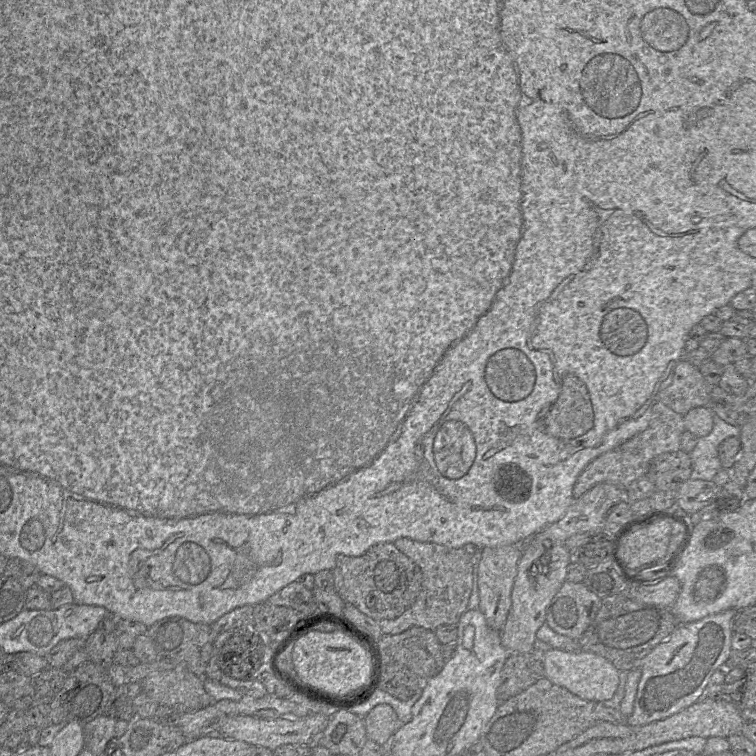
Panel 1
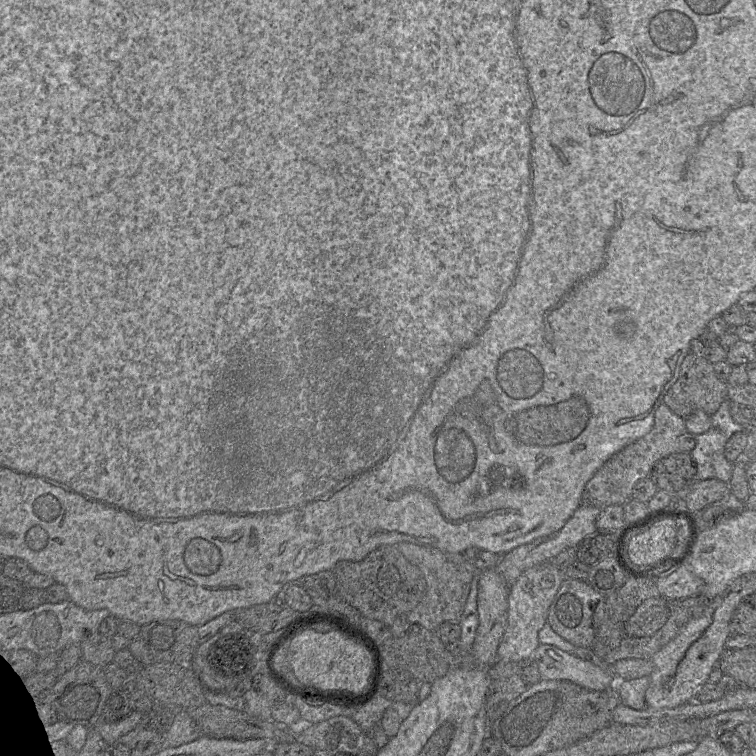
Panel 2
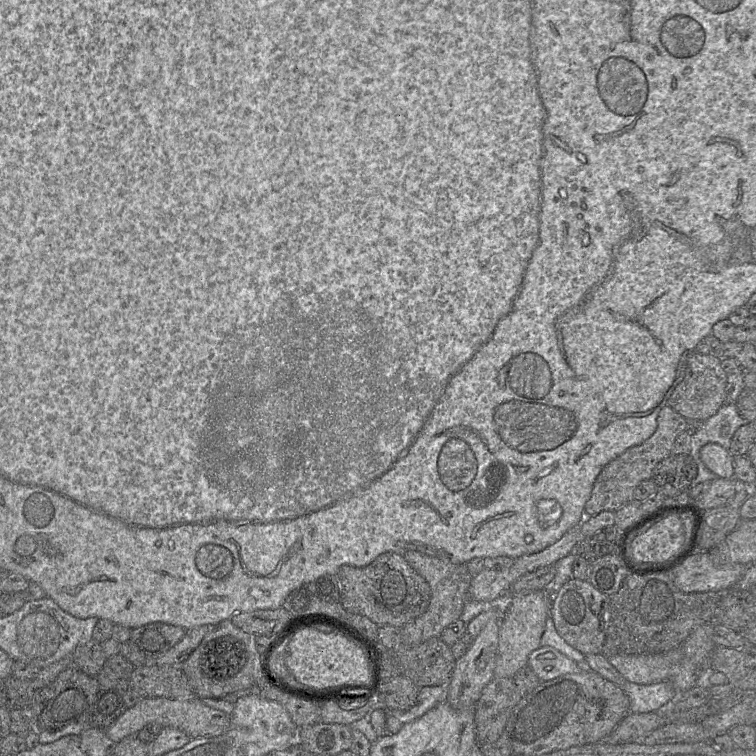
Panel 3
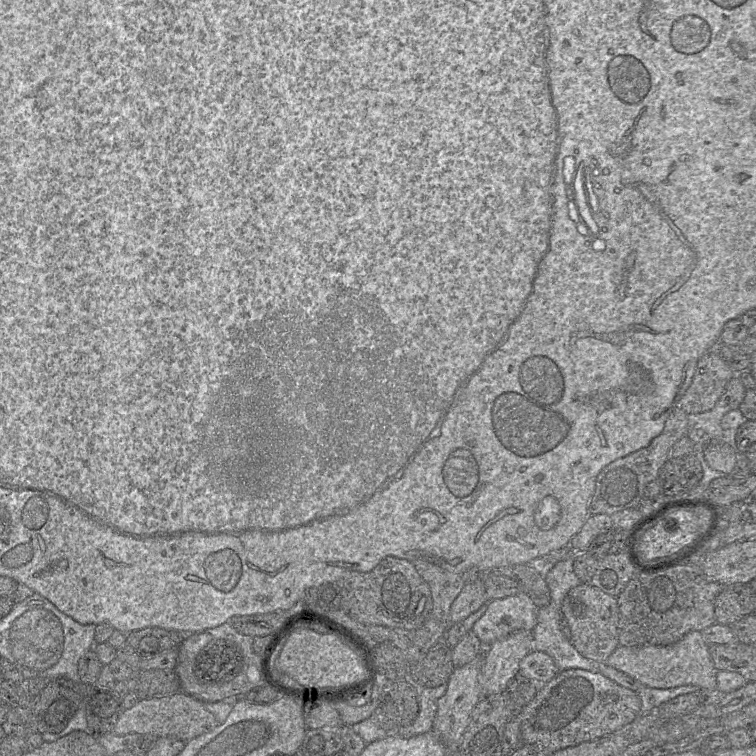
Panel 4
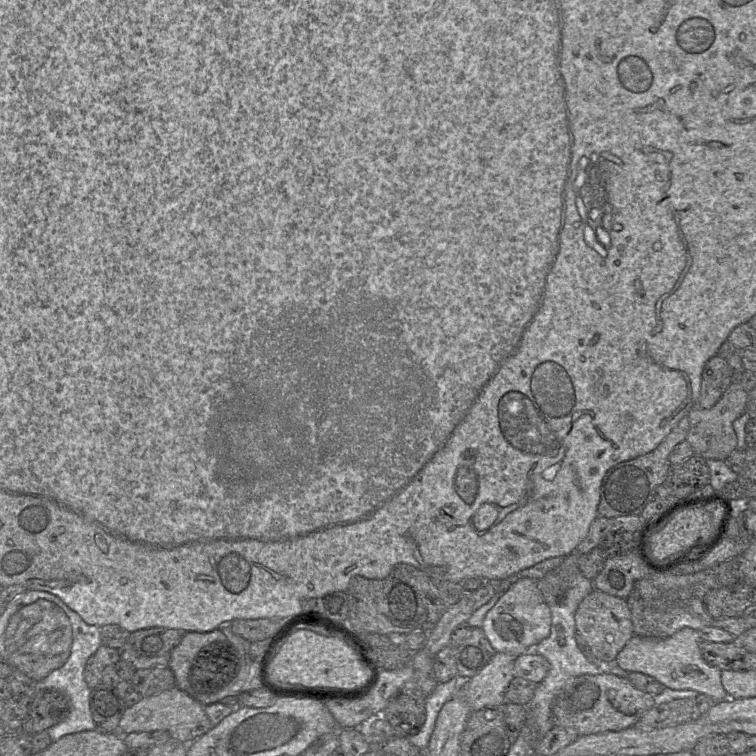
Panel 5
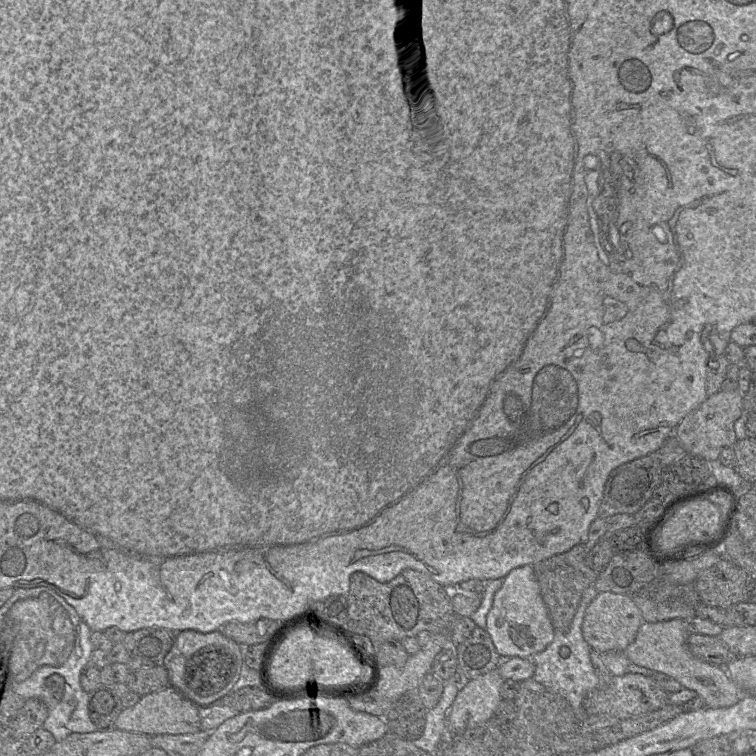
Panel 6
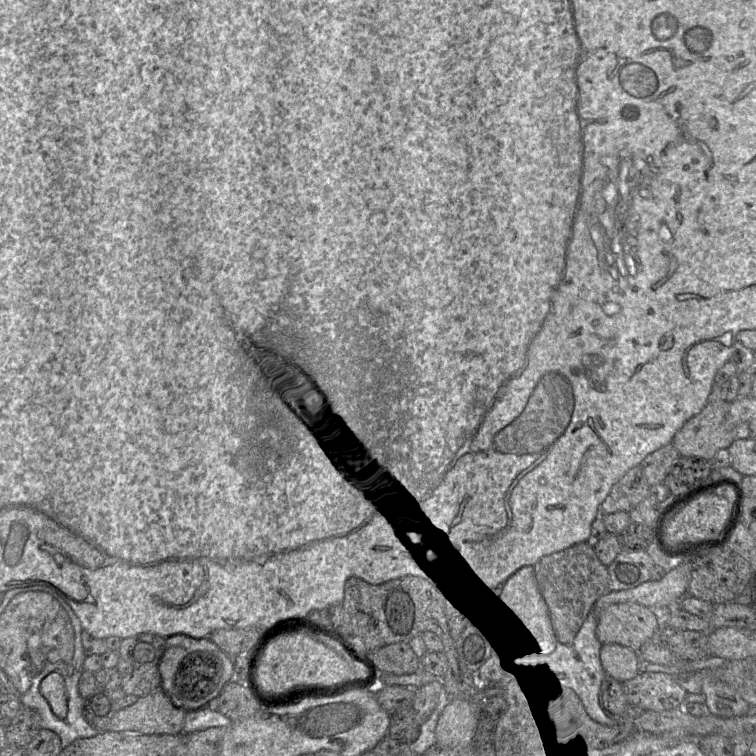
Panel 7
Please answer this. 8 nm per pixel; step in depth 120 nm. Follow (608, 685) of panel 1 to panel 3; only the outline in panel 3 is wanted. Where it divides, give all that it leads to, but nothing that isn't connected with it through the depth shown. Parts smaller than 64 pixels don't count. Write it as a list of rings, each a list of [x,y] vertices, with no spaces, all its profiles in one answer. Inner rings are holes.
[[[540,646],[533,650],[528,657],[528,666],[542,682],[580,671],[574,660],[552,646]]]

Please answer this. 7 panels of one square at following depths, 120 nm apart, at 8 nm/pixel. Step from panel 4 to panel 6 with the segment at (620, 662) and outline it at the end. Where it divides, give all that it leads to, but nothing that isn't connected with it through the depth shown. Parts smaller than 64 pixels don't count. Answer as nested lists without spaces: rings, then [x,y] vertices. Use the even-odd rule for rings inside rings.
[[[671,619],[660,622],[643,622],[638,630],[635,640],[624,650],[630,663],[648,668],[677,680],[683,688],[695,691],[706,704],[707,708],[724,708],[736,704],[744,694],[731,680],[724,667],[716,666],[693,656],[686,647],[689,633],[686,623],[682,619]]]

